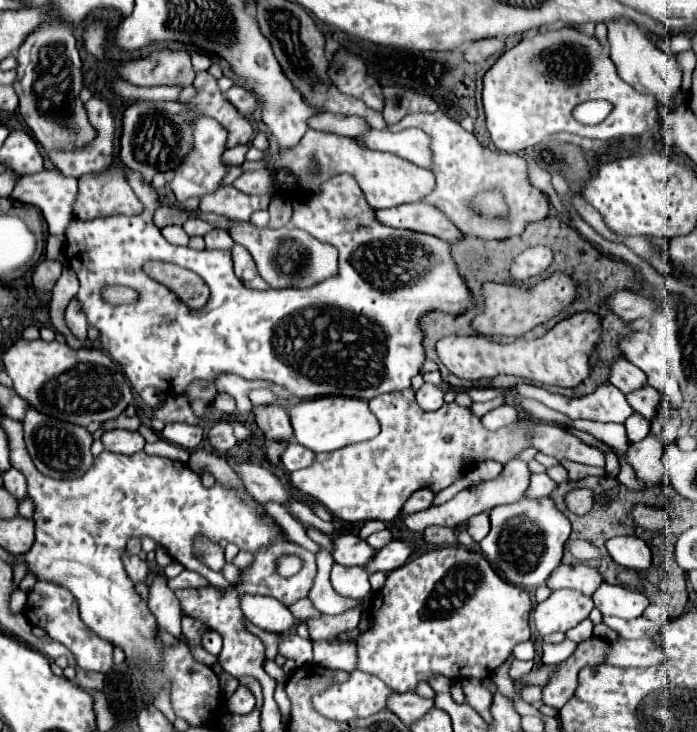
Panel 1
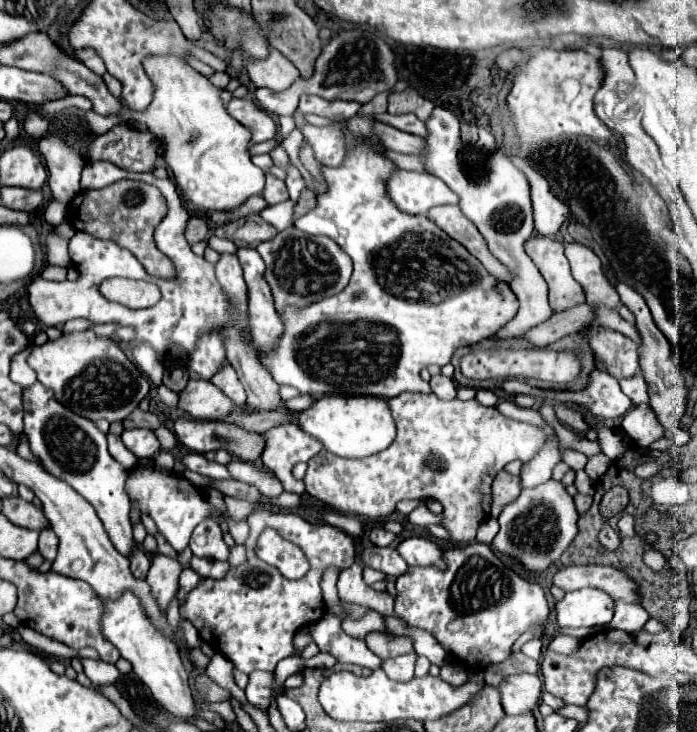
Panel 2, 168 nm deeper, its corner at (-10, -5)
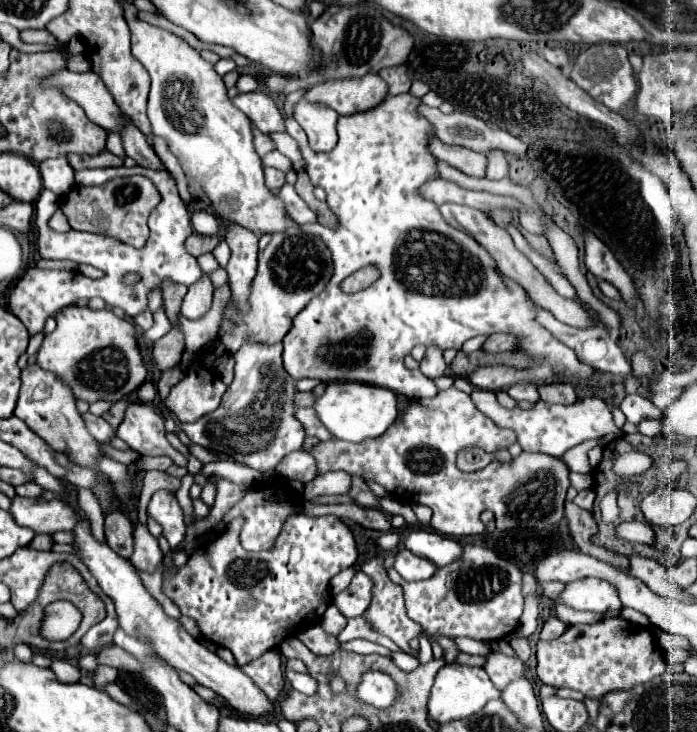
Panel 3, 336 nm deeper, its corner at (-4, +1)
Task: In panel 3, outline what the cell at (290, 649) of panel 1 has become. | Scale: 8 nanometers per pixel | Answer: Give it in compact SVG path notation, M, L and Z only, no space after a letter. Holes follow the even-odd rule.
M296 514L296 516L288 518L288 522L284 524L284 528L282 528L282 532L280 532L280 536L278 536L278 544L276 544L272 550L266 550L266 552L246 552L246 550L240 546L238 532L240 532L240 520L234 520L234 522L226 524L226 528L224 528L222 532L218 532L210 542L200 544L200 546L188 556L188 562L186 562L184 566L172 566L172 568L168 570L168 574L164 576L162 592L180 608L182 614L190 616L190 618L198 624L198 628L200 628L200 632L204 634L204 638L208 638L210 642L214 642L214 644L218 644L218 646L228 648L228 650L234 654L238 666L244 666L244 664L252 662L254 658L262 656L264 652L272 650L274 646L280 646L280 642L286 640L288 636L292 636L294 632L300 634L302 630L320 624L320 622L322 622L322 616L324 616L324 612L326 612L326 608L328 608L328 604L330 604L330 588L328 588L330 578L336 576L336 574L342 570L342 566L344 566L344 568L346 568L346 566L352 566L352 564L356 562L356 558L358 558L358 552L356 552L356 542L354 542L354 536L352 536L350 528L348 528L340 518L336 518L336 516L332 516L332 514L330 514L330 516L306 516L306 514Z

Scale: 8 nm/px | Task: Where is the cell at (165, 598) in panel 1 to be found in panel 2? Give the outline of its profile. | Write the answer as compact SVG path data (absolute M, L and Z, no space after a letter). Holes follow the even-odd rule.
M162 554L152 558L152 566L150 566L146 582L150 584L152 596L156 598L158 606L162 608L164 614L168 612L168 606L178 592L180 572L182 572L182 566L178 560L172 560L172 558L162 556Z

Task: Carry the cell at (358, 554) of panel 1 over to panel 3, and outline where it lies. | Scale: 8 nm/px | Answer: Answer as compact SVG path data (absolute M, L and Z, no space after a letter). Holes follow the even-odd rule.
M398 550L394 568L406 580L426 580L426 578L430 578L438 570L436 564L426 562L424 558L412 554L410 550Z

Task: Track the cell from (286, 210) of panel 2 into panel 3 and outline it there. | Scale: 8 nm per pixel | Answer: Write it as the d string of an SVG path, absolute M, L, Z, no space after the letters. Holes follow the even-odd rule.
M286 184L278 196L284 200L286 204L286 210L288 210L288 216L296 222L296 224L310 224L310 222L316 222L316 214L306 206L306 202L296 194L294 186Z

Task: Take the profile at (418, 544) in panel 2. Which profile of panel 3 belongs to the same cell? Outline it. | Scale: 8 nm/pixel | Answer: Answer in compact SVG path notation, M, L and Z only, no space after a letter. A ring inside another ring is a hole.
M414 530L406 536L404 546L420 558L434 562L436 566L448 566L462 558L462 544L432 530Z

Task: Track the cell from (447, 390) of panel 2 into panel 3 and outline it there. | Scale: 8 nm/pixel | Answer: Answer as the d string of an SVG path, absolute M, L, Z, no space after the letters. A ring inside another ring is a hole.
M428 344L426 346L426 354L420 362L420 370L428 376L428 378L436 378L442 376L448 370L448 364L442 358L442 350L436 344Z

